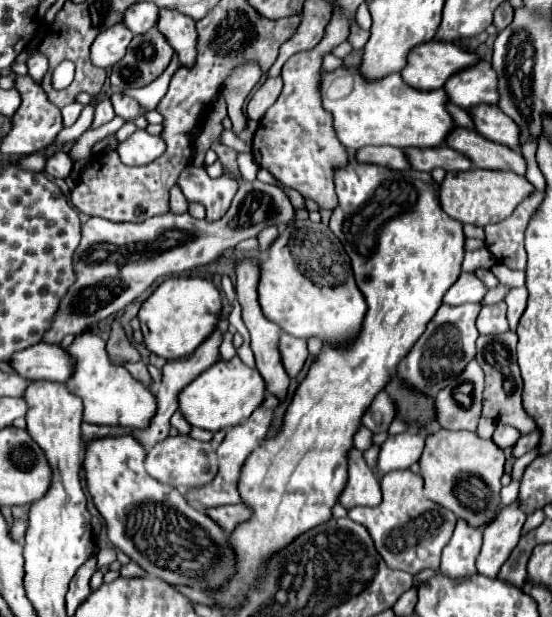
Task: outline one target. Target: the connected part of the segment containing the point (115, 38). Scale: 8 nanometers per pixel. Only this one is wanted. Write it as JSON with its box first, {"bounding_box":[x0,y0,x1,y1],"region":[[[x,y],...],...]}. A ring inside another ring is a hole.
{"bounding_box":[91,23,133,69],"region":[[[117,23],[101,31],[91,45],[91,63],[103,69],[109,69],[111,65],[123,59],[131,37],[133,33],[123,23]]]}

